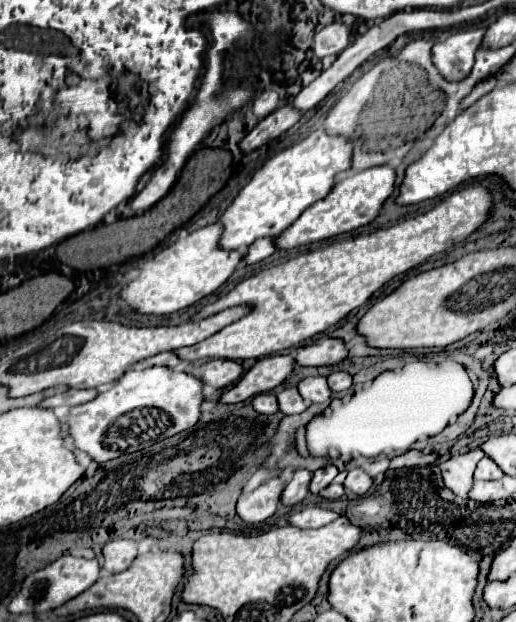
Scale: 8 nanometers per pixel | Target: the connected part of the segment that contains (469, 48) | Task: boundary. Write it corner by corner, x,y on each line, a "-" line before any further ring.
473,26
471,30
459,30
459,32
451,34
449,38
445,38
445,40
441,40
441,42
437,42
433,46
433,64
439,68
439,72
447,80
463,80
471,72
471,68
473,68
473,56
477,52
477,48
481,46
485,32
487,32
487,28

